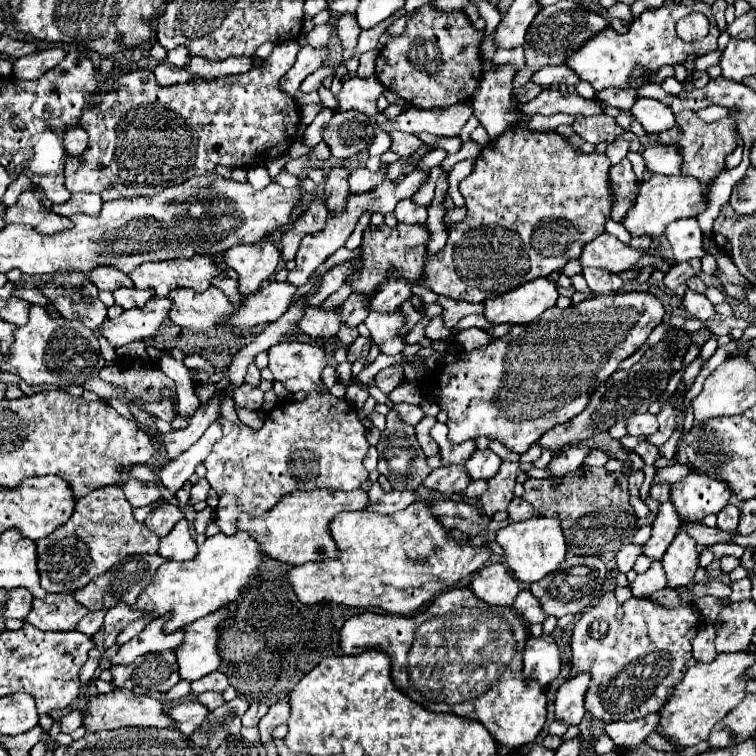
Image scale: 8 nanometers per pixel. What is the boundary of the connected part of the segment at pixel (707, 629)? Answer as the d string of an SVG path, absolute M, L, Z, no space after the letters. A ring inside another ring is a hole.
M705 622L691 644L693 644L693 658L695 660L699 660L699 662L713 662L715 656L717 656L713 622Z

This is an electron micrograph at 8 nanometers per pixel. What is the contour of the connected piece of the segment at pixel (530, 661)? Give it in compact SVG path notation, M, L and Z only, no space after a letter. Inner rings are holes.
M529 636L523 654L523 674L527 680L537 680L545 688L559 676L561 666L561 652L551 636Z

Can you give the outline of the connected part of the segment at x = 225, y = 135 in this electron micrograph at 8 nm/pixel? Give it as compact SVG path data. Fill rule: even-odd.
M145 68L121 74L119 78L115 78L115 82L109 88L99 88L97 92L87 96L89 104L87 104L87 108L79 120L79 126L89 134L89 148L79 156L71 156L71 154L67 156L65 188L69 192L103 192L107 188L117 188L121 192L121 196L149 196L149 186L151 188L167 188L167 184L171 184L171 182L187 180L191 176L199 176L199 174L209 174L215 170L215 164L223 164L223 166L231 166L231 168L255 168L255 166L263 166L271 160L277 160L295 142L299 122L293 122L291 112L301 110L299 104L289 94L285 94L281 88L279 82L281 82L283 74L285 74L285 70L249 70L249 72L237 74L237 76L225 76L225 78L217 78L217 80L195 78L191 82L173 84L173 86L159 86L155 82L153 72L145 70Z

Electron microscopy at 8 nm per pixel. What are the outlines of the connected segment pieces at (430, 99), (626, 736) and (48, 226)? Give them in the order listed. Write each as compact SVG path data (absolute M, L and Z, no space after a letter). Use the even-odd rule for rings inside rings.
M429 4L417 8L407 30L385 44L375 62L379 82L415 108L447 108L471 100L483 76L481 42L485 32L475 30L463 10L439 12Z
M657 712L643 716L639 720L631 720L631 722L611 722L605 726L607 736L613 738L613 742L621 748L631 748L631 746L639 746L645 742L645 738L657 730L661 724L661 716Z
M33 190L23 192L17 204L7 208L5 222L7 224L29 224L43 234L55 234L61 230L69 230L73 226L69 218L55 214L51 208L45 208L37 200L37 196L33 196Z

